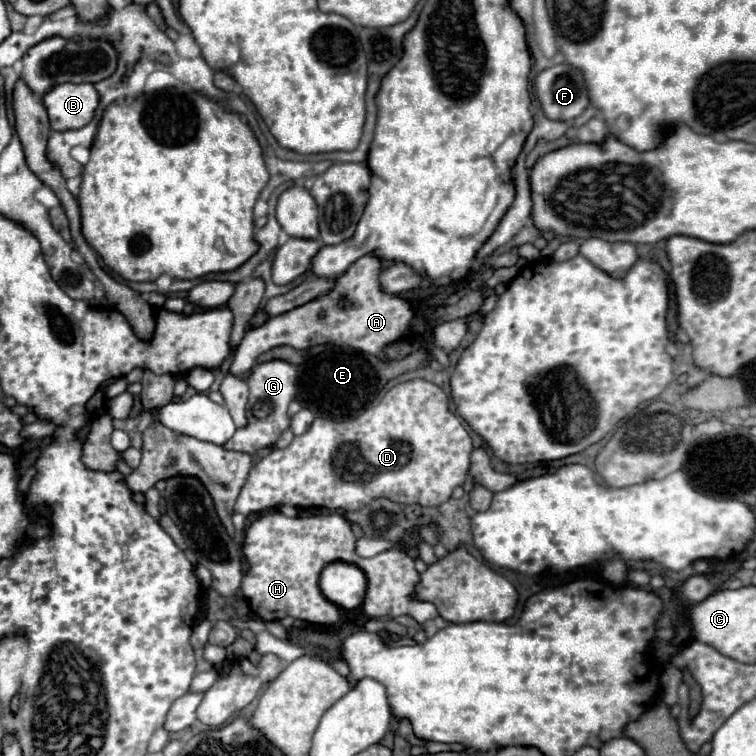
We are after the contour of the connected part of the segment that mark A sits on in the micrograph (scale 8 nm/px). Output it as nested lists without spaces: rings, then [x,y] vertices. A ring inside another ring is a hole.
[[[363,256],[351,264],[351,270],[337,278],[335,290],[331,290],[327,296],[307,302],[291,312],[269,318],[263,326],[249,330],[243,342],[235,348],[235,358],[231,362],[229,374],[247,380],[251,368],[257,364],[257,356],[277,346],[309,348],[317,344],[345,344],[355,350],[375,354],[381,360],[387,360],[383,348],[401,340],[407,334],[413,310],[407,300],[381,292],[379,272],[381,260],[375,256]]]

